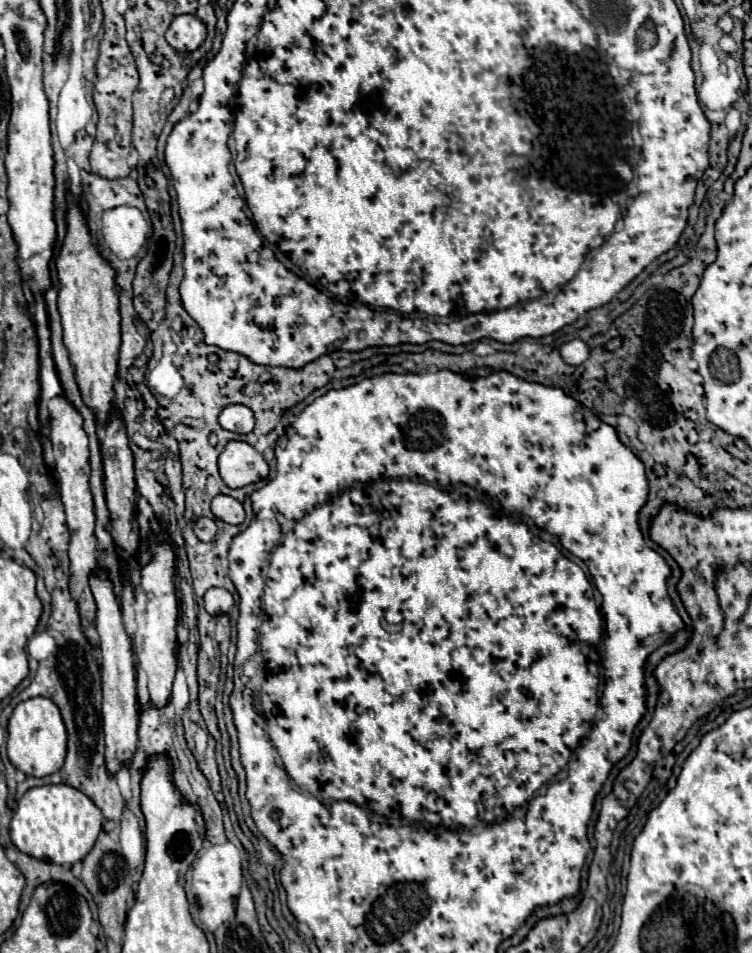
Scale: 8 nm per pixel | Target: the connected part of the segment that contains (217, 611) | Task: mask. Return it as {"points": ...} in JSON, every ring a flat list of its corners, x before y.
{"points":[[209,588,205,592,205,610,211,616,227,614,233,604,235,604,235,600,233,600,233,596,225,588]]}

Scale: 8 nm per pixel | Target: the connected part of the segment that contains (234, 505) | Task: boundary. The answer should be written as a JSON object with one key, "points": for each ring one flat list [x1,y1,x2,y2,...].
{"points":[[215,496,213,504,211,504,213,516,227,522,227,524,243,524,245,520,245,510,241,506,241,502,237,502,231,496]]}

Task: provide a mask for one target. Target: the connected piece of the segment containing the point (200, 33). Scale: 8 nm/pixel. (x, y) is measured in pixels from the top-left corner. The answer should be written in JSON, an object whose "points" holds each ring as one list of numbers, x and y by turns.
{"points":[[195,14,175,16,175,20,171,22,165,34,167,42,179,52,189,52,199,48,205,36,207,36,207,28]]}

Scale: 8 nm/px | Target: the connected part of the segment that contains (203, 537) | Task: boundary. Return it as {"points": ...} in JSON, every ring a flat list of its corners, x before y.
{"points":[[199,518,195,522,195,534,201,542,211,542,215,532,217,532,217,526,215,526,213,518]]}

